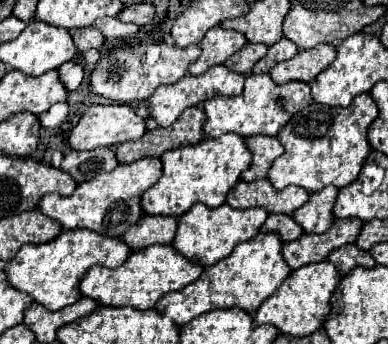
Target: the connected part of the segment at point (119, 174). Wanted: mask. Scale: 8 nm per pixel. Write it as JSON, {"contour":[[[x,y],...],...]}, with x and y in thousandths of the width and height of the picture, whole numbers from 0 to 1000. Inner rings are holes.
{"contour":[[[369,459],[338,477],[307,477],[286,500],[265,500],[229,529],[198,535],[183,570],[157,564],[116,564],[101,587],[101,610],[116,628],[147,640],[162,669],[240,669],[265,686],[307,692],[332,657],[343,657],[363,628],[363,564],[384,541],[394,541],[415,512],[415,465],[410,459]]]}

